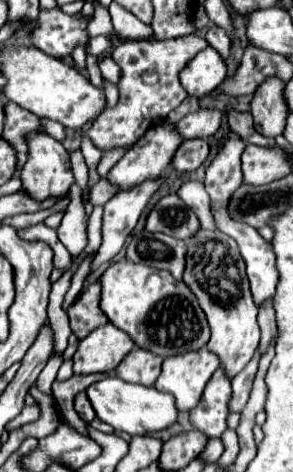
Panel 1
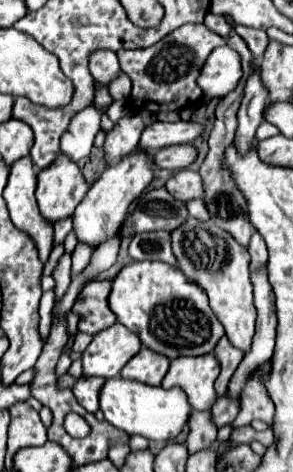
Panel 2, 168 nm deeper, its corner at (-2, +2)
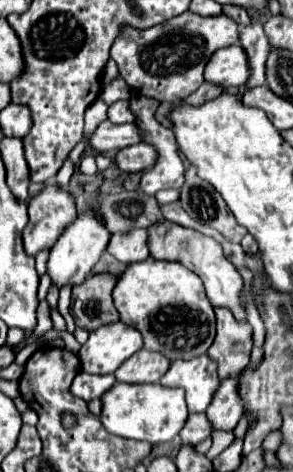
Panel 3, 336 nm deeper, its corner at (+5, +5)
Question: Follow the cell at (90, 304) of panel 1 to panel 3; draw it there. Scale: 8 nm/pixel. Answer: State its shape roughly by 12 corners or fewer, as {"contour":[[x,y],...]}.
{"contour":[[91,274],[73,286],[77,328],[95,330],[119,320],[113,274]]}

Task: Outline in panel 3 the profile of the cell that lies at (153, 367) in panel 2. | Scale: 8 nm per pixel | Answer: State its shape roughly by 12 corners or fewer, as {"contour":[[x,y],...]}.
{"contour":[[143,348],[117,370],[125,384],[159,382],[171,362]]}

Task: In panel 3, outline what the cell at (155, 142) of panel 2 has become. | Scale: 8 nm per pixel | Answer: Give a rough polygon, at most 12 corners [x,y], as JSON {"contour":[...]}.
{"contour":[[105,120],[89,136],[95,154],[141,142],[135,124]]}

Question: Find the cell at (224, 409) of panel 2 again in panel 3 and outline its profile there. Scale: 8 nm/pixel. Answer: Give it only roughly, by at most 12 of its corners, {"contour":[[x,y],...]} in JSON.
{"contour":[[189,414],[181,430],[183,446],[211,436],[205,414]]}

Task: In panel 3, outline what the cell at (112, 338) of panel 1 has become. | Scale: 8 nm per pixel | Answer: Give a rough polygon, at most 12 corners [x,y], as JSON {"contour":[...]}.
{"contour":[[123,322],[101,326],[79,350],[81,370],[111,374],[141,348]]}

